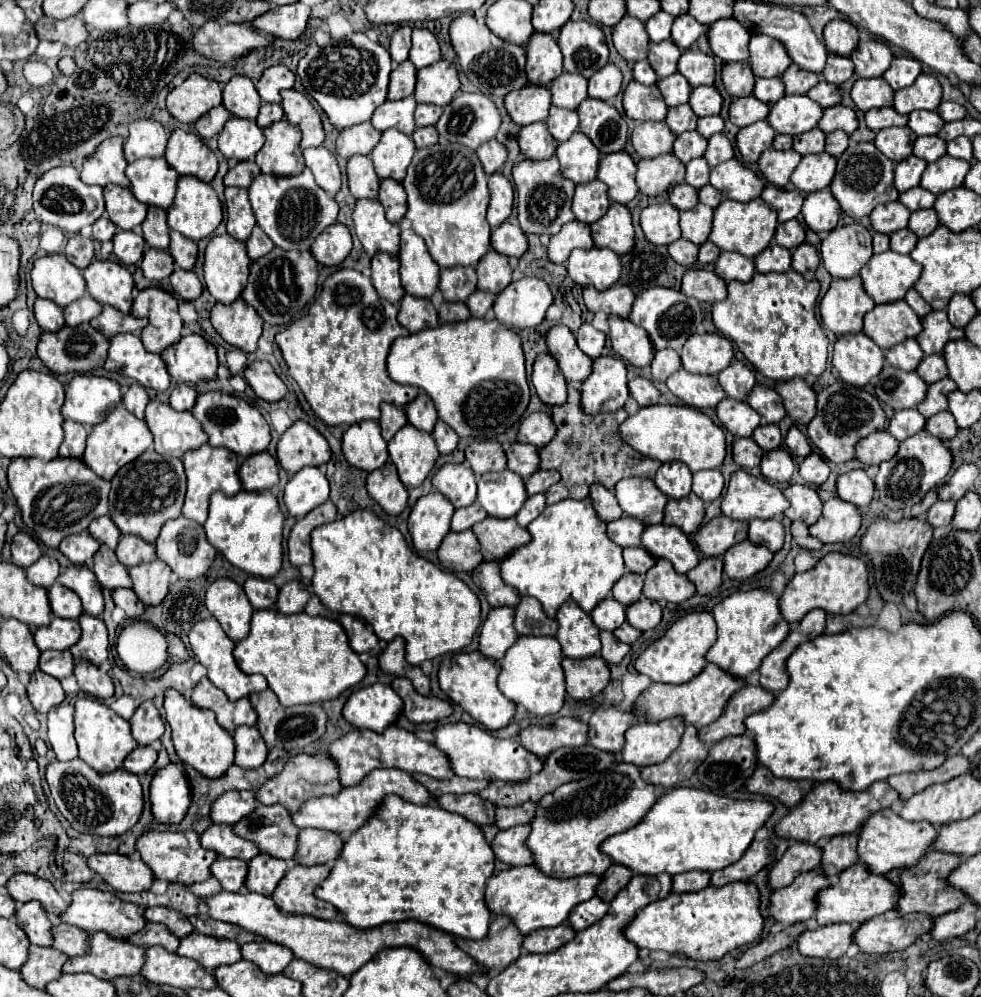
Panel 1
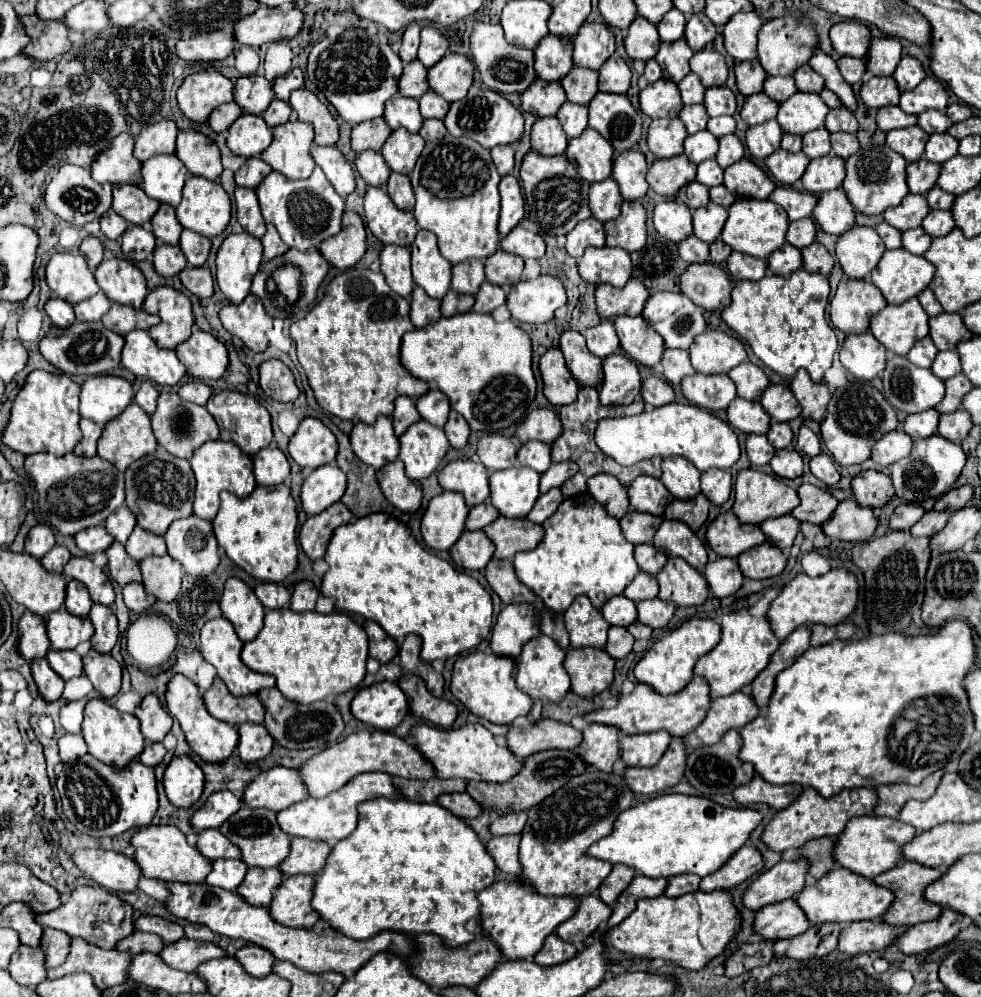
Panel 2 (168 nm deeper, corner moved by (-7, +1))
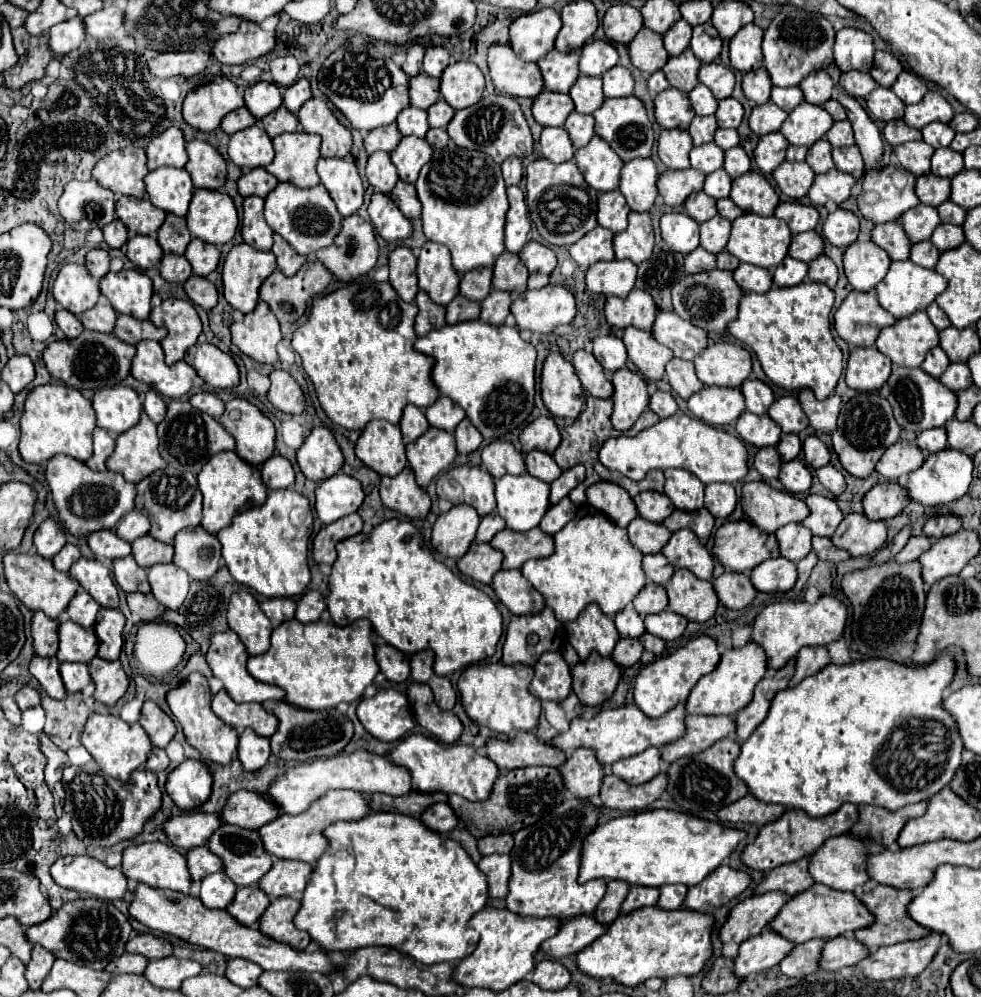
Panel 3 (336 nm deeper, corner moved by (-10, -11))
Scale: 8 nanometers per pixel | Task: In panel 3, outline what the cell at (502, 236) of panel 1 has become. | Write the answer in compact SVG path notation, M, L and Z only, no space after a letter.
M528 242L528 248L524 248L524 252L520 252L520 260L524 260L524 264L528 266L528 270L540 272L540 274L552 274L552 270L556 268L556 254L554 250L550 250L548 246L540 244L540 242Z

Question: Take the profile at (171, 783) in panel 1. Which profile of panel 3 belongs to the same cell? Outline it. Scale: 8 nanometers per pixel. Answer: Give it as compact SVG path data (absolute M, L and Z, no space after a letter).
M184 760L166 780L166 792L180 810L194 810L202 806L212 788L212 774L200 760Z

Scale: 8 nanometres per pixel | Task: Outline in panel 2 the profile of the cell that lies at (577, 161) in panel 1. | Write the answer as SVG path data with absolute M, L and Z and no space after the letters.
M587 128L581 136L569 140L569 162L575 164L579 176L587 182L601 182L611 174L613 146L593 128Z

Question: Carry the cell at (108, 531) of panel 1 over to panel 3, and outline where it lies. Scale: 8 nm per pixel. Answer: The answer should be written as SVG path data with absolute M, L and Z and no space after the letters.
M132 510L128 514L124 514L120 518L120 524L116 526L116 532L126 540L126 542L134 542L136 538L148 534L150 530L150 518L144 512Z

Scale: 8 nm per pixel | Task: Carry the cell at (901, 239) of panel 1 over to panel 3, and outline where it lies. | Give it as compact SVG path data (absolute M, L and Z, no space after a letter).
M928 240L928 242L918 242L918 244L912 244L912 250L910 250L910 260L922 268L934 268L936 262L940 258L940 250Z

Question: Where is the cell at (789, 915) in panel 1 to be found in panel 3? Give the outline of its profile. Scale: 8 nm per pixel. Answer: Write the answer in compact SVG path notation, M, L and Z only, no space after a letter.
M768 928L760 934L760 936L754 936L752 940L746 940L740 944L740 950L738 950L738 956L734 958L734 974L738 978L746 978L754 972L766 972L770 970L772 966L780 964L780 960L794 948L794 944L788 944L788 940L780 940L780 936L776 936L774 932L768 932Z

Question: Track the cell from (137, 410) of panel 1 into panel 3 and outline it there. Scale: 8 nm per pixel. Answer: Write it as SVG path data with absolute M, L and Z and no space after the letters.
M148 390L144 396L144 412L150 416L152 422L162 422L166 416L166 402L156 390Z

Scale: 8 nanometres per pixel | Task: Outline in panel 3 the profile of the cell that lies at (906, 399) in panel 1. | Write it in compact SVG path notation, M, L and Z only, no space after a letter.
M894 366L892 374L888 378L888 386L890 386L888 402L894 410L894 418L898 420L898 424L904 430L920 434L924 430L944 426L950 418L954 418L954 412L956 412L956 406L958 406L956 392L952 392L950 388L944 388L944 384L938 378L928 376L922 368Z

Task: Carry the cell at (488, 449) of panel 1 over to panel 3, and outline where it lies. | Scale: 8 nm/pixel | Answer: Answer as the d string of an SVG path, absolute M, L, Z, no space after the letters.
M492 440L488 446L484 446L482 462L496 480L504 474L524 474L526 472L522 452L516 450L512 442L506 442L506 440Z

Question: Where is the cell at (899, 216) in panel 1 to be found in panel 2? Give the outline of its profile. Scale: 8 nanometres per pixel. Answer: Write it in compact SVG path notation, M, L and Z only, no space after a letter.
M907 194L899 206L885 210L883 218L897 230L905 232L905 230L921 226L921 220L927 216L927 212L929 212L929 206L925 204L925 196Z

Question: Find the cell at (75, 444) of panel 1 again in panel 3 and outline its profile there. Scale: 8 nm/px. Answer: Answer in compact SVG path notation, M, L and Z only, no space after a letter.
M96 428L96 432L94 432L94 456L92 456L96 470L106 470L106 458L114 452L114 446L116 446L116 438L110 432Z

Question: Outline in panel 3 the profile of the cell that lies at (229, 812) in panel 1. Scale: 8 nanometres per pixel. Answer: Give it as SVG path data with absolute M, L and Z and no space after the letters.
M192 812L192 814L170 816L162 824L162 830L176 848L190 850L196 846L206 846L208 836L212 836L212 832L218 826L222 826L222 824L220 824L220 818L216 814Z

